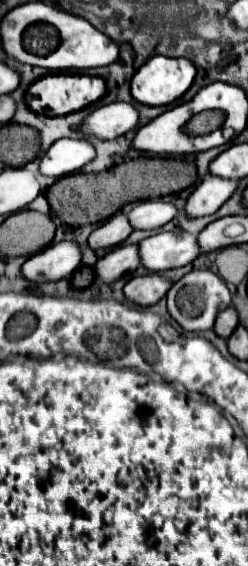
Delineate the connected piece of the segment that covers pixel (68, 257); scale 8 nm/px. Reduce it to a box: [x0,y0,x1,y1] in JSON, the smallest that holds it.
[24,240,82,282]

